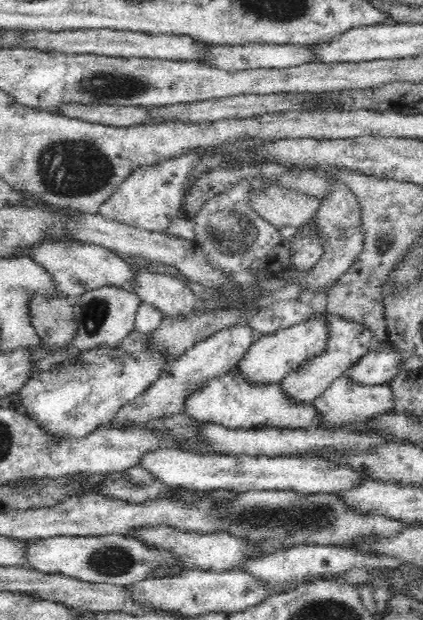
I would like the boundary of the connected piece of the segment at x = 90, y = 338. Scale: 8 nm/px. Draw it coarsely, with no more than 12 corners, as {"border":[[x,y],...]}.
{"border":[[108,285],[75,300],[77,324],[66,347],[42,358],[50,370],[82,352],[116,347],[135,331],[144,301]]}

